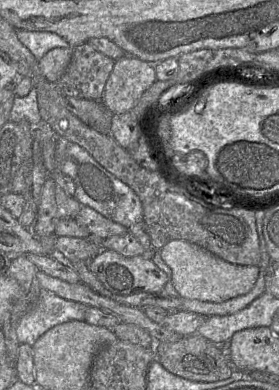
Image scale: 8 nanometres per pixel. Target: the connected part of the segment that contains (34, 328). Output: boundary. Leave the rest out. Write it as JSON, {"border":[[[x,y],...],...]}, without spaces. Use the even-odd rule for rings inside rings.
{"border":[[[42,290],[37,301],[17,324],[16,335],[19,344],[33,346],[40,336],[58,324],[72,320],[85,321],[86,308],[85,304]]]}

